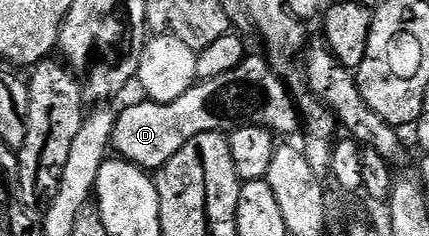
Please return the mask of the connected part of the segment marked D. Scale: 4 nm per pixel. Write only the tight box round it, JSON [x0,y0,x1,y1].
[112,55,301,170]

